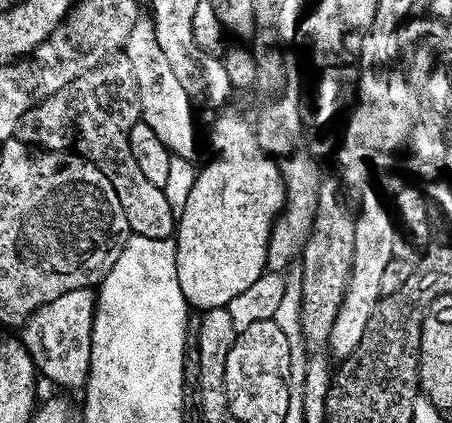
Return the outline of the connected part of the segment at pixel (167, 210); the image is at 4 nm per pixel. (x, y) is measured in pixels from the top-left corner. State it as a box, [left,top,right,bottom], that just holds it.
[18,59,177,240]

